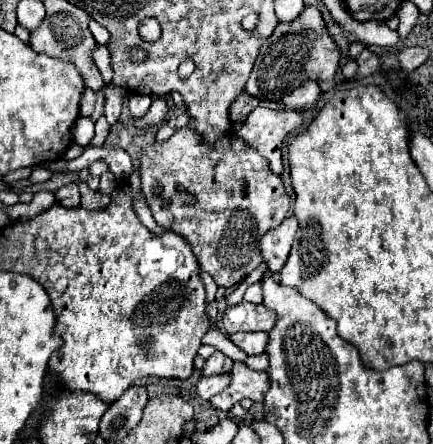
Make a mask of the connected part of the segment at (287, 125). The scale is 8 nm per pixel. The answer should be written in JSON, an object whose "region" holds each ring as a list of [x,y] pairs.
{"region":[[[255,109],[249,113],[243,127],[237,131],[237,137],[243,139],[249,147],[263,153],[269,163],[271,173],[283,173],[283,159],[281,147],[289,133],[299,129],[303,123],[303,115],[299,111],[269,111],[269,109]]]}

